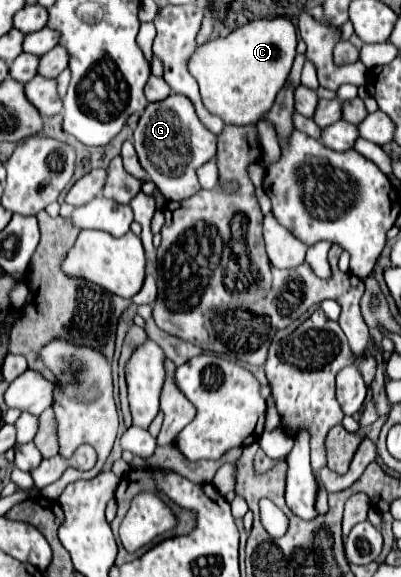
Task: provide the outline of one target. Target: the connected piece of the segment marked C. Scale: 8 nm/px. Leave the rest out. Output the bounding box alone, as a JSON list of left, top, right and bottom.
[186,17,296,125]

